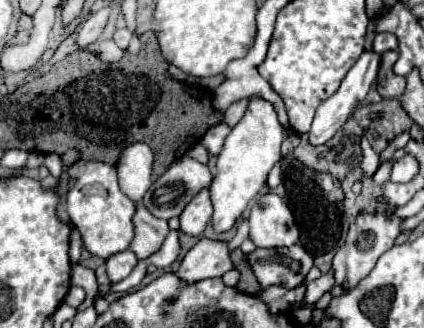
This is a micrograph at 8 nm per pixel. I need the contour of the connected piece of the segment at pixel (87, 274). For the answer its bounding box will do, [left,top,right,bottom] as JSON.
[71,264,97,310]

